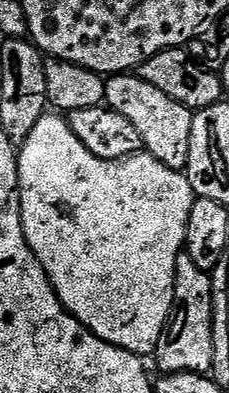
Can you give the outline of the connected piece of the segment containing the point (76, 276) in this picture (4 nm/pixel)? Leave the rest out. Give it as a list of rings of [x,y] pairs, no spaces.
[[[47,114],[36,122],[32,134],[17,149],[18,157],[18,193],[20,194],[20,210],[26,241],[36,254],[40,266],[48,274],[52,286],[58,295],[58,301],[68,309],[79,322],[96,338],[104,338],[104,342],[112,342],[112,346],[120,346],[132,354],[150,358],[158,351],[160,338],[166,332],[170,323],[170,313],[174,311],[174,276],[176,274],[176,258],[183,255],[186,246],[186,231],[188,230],[188,214],[192,214],[192,206],[196,199],[192,186],[188,182],[185,171],[177,172],[164,162],[145,154],[130,156],[124,163],[116,160],[96,158],[76,134],[72,134],[70,121],[62,114]]]

